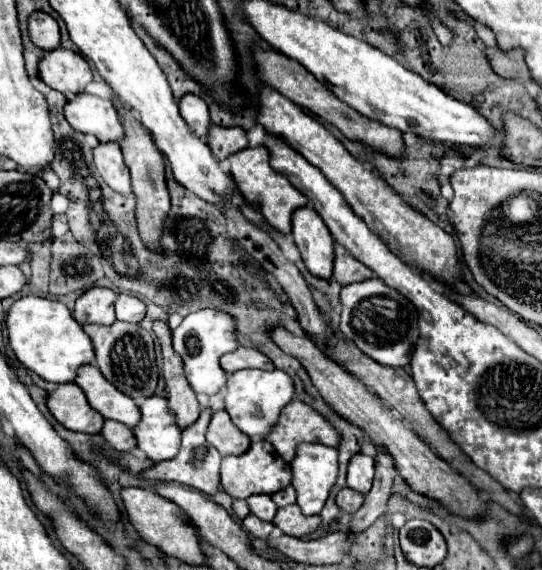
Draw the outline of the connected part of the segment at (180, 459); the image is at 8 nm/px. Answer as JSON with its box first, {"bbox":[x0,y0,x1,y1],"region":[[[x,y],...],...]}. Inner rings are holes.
{"bbox":[139,410,221,496],"region":[[[201,410],[201,416],[197,420],[197,424],[193,424],[189,430],[183,432],[183,442],[181,448],[177,452],[175,458],[171,458],[169,462],[159,462],[153,464],[153,468],[145,470],[139,480],[141,482],[177,482],[195,490],[201,490],[209,496],[213,496],[219,490],[219,466],[221,466],[221,454],[205,440],[205,432],[207,432],[207,424],[211,420],[211,410]]]}

